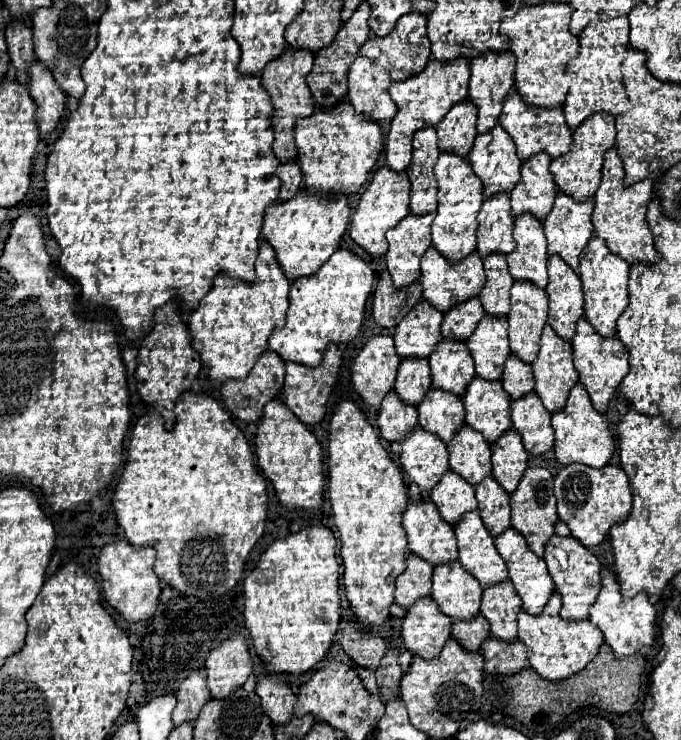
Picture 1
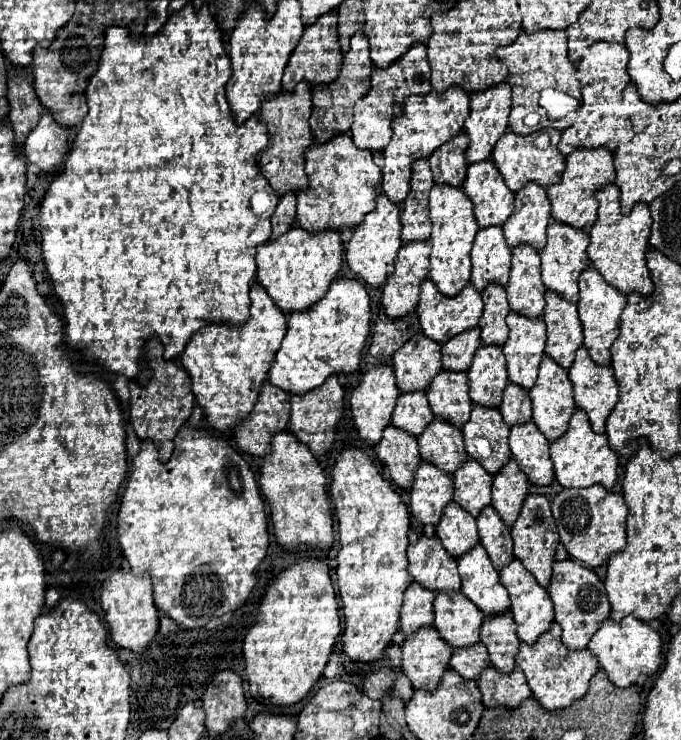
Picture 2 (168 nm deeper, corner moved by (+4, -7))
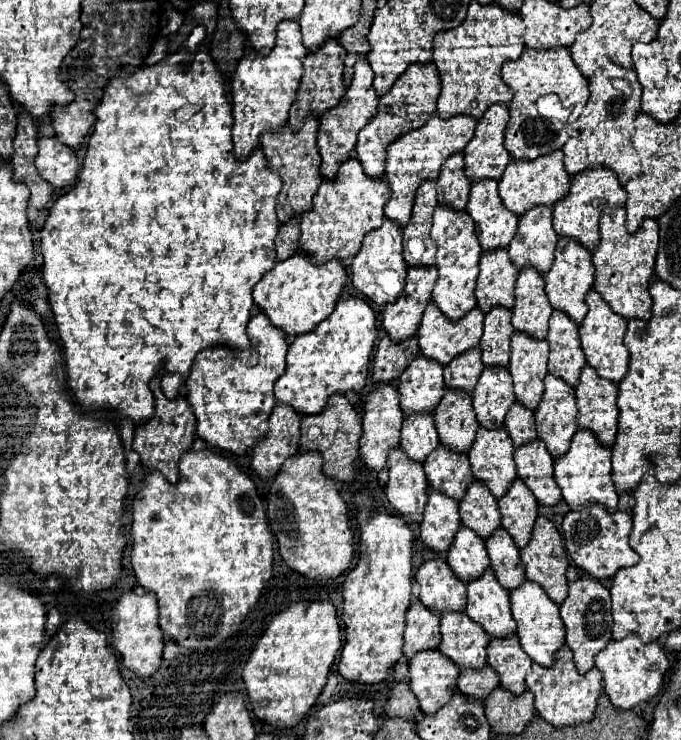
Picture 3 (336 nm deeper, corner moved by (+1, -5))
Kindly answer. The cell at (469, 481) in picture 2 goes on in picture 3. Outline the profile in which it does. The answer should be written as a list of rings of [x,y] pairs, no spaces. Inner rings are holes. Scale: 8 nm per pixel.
[[[473,481],[467,489],[467,495],[459,503],[461,523],[475,531],[481,539],[491,537],[495,529],[501,527],[501,513],[497,509],[497,499],[487,493],[487,487],[479,481]]]

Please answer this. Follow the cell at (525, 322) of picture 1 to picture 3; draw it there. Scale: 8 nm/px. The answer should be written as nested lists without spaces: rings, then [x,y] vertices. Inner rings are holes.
[[[513,333],[509,373],[515,385],[517,403],[535,411],[543,397],[543,379],[547,375],[547,341],[537,341],[527,333]]]

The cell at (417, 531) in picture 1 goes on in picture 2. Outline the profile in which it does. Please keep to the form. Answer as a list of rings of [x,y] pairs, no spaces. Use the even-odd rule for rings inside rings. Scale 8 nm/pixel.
[[[420,535],[414,545],[408,545],[408,571],[426,589],[432,591],[458,591],[460,575],[456,559],[448,555],[438,537]]]

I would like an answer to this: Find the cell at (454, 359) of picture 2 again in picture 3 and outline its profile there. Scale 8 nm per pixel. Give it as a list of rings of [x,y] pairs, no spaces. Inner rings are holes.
[[[471,349],[469,353],[455,357],[449,365],[443,367],[445,385],[447,385],[447,389],[463,389],[467,393],[473,393],[475,381],[479,379],[481,371],[483,371],[481,351]]]

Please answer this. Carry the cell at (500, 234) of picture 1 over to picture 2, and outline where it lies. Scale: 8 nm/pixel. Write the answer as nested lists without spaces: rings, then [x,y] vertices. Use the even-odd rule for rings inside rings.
[[[502,227],[478,231],[472,247],[472,285],[482,291],[488,283],[508,283],[512,251],[502,235]]]

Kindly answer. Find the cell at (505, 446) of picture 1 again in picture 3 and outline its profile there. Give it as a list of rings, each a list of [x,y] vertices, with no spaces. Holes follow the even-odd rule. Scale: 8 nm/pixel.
[[[515,479],[505,497],[499,499],[499,511],[503,517],[503,529],[513,537],[515,545],[523,549],[531,541],[531,531],[537,519],[537,499],[523,485],[521,479]]]

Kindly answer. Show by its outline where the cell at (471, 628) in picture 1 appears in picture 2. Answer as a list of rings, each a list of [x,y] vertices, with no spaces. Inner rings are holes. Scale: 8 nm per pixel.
[[[474,643],[472,647],[462,647],[452,653],[450,667],[456,669],[464,679],[476,679],[484,667],[490,665],[488,651],[482,643]]]

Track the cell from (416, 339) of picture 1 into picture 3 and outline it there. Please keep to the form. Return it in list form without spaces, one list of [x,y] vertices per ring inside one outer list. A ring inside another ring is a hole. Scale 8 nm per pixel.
[[[419,355],[399,377],[399,395],[403,413],[433,413],[443,399],[443,367]]]

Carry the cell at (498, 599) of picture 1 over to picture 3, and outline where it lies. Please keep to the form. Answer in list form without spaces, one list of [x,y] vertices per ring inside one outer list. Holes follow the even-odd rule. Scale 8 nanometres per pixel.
[[[517,635],[507,639],[491,639],[487,647],[487,665],[495,669],[501,679],[501,687],[511,691],[511,695],[521,695],[525,687],[525,677],[531,673],[533,661],[521,649]]]

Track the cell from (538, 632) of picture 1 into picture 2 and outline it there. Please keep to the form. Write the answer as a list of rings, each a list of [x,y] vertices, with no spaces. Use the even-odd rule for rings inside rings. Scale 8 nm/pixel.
[[[552,621],[548,631],[544,635],[540,635],[540,639],[536,643],[528,645],[528,643],[520,641],[520,651],[516,655],[516,665],[524,671],[528,685],[532,689],[532,695],[540,701],[542,707],[546,707],[550,711],[564,709],[572,701],[586,695],[588,681],[598,671],[596,655],[592,655],[588,649],[572,651],[572,649],[564,647],[560,635],[562,635],[560,625],[556,621]]]

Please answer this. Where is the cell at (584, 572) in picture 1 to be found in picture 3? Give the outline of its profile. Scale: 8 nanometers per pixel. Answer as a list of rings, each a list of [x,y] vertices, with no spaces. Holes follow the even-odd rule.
[[[581,577],[575,583],[569,583],[569,595],[561,605],[561,619],[567,629],[567,645],[573,651],[573,661],[579,673],[587,673],[595,665],[595,653],[603,651],[611,641],[611,595],[609,591],[595,581],[593,577]]]

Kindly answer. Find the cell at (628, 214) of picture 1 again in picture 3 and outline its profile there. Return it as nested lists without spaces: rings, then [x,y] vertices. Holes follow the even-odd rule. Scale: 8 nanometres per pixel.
[[[607,207],[601,217],[601,243],[593,251],[595,265],[595,285],[593,289],[603,297],[603,301],[623,319],[649,319],[651,317],[651,297],[649,285],[655,277],[655,255],[659,243],[659,227],[655,219],[645,219],[639,233],[631,235],[625,229],[625,209]]]

